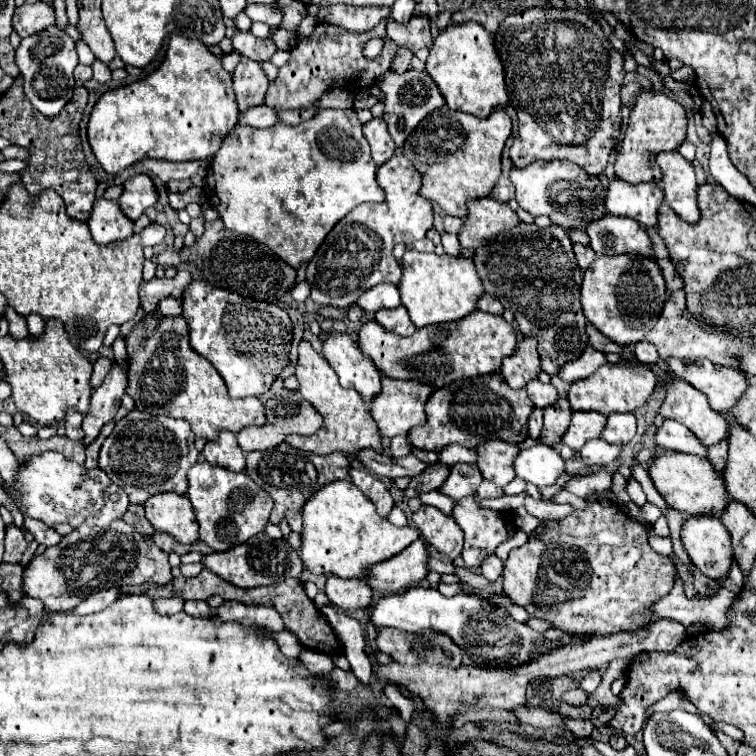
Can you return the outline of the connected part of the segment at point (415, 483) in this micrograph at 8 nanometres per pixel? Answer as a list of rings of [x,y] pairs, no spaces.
[[[434,462],[434,464],[428,464],[428,468],[412,478],[410,486],[404,490],[404,494],[408,498],[412,496],[420,496],[424,492],[430,492],[430,490],[436,490],[446,478],[448,478],[448,472],[450,472],[450,466],[448,464],[442,464],[442,462]]]

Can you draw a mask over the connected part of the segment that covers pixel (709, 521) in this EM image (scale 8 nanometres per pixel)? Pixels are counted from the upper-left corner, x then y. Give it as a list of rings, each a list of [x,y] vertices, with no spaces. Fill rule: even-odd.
[[[692,516],[684,522],[682,542],[692,564],[710,580],[724,582],[734,564],[730,534],[716,516]]]

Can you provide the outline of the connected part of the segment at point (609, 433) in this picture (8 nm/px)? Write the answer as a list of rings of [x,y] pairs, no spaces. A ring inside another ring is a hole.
[[[610,414],[606,430],[602,432],[602,440],[610,444],[628,444],[636,434],[636,418],[634,414]]]

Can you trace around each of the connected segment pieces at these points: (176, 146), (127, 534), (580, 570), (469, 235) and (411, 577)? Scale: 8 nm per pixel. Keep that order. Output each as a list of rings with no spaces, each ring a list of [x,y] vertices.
[[[174,34],[170,36],[166,58],[156,72],[144,80],[110,90],[96,102],[88,122],[88,142],[96,160],[108,174],[118,174],[146,158],[168,162],[208,160],[220,148],[222,138],[238,122],[238,116],[240,112],[232,90],[232,74],[222,68],[220,58],[214,56],[200,40],[188,40]]]
[[[124,520],[112,522],[104,528],[80,526],[62,538],[54,548],[46,548],[42,556],[36,556],[24,570],[22,588],[24,594],[44,604],[46,612],[72,612],[76,604],[86,600],[100,588],[120,588],[132,584],[168,584],[172,580],[168,554],[152,544],[148,536],[134,532]]]
[[[588,496],[590,504],[586,510],[574,510],[568,518],[564,520],[558,520],[558,522],[548,522],[548,532],[542,536],[542,540],[534,540],[530,538],[522,548],[514,548],[504,564],[504,574],[502,574],[502,580],[504,580],[504,592],[506,596],[516,604],[516,606],[522,606],[526,608],[532,616],[536,618],[544,618],[544,620],[552,620],[554,622],[554,628],[560,628],[564,632],[572,632],[572,634],[600,634],[600,636],[606,636],[606,634],[616,634],[616,632],[636,632],[640,630],[644,624],[652,624],[656,622],[660,616],[656,616],[650,606],[656,604],[660,598],[664,598],[672,586],[674,586],[674,578],[676,578],[676,568],[674,568],[674,562],[666,556],[660,556],[656,554],[650,544],[648,544],[648,538],[646,538],[646,530],[642,528],[640,522],[636,522],[634,518],[630,518],[620,506],[602,506],[596,496]]]
[[[480,198],[468,202],[468,216],[464,218],[464,228],[460,232],[462,248],[476,250],[484,246],[488,240],[494,240],[500,232],[508,232],[518,226],[516,212],[498,200]]]
[[[416,540],[394,558],[376,564],[366,576],[366,582],[376,592],[394,594],[426,580],[428,572],[428,550],[422,540]]]

